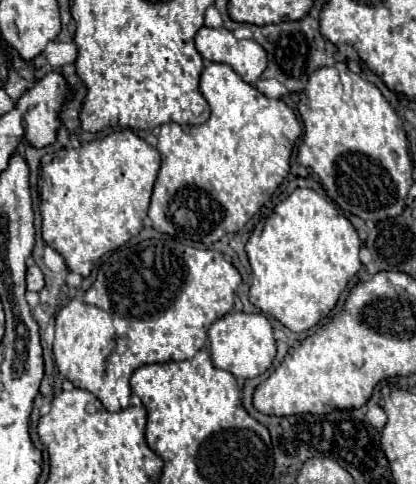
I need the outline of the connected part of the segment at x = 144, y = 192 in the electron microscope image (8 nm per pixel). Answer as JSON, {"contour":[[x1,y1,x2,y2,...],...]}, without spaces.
{"contour":[[119,130,107,134,103,140,93,140,77,150,57,150,45,154,39,168,39,188,41,188,41,218,43,218,43,242,57,250,71,272,89,276,93,264,105,254,139,234,143,220,149,210,149,198,153,184,157,180,161,156,145,140,135,136,131,130]]}

